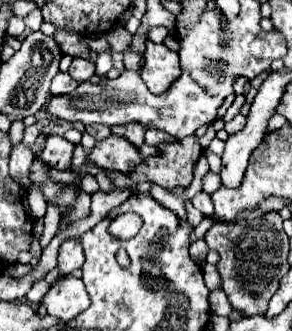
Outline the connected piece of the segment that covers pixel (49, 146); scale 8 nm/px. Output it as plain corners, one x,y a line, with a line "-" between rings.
48,135
44,141
44,149
38,153
38,157
48,163
50,167
56,169
70,169
70,159
72,159
74,145
60,137
60,135

